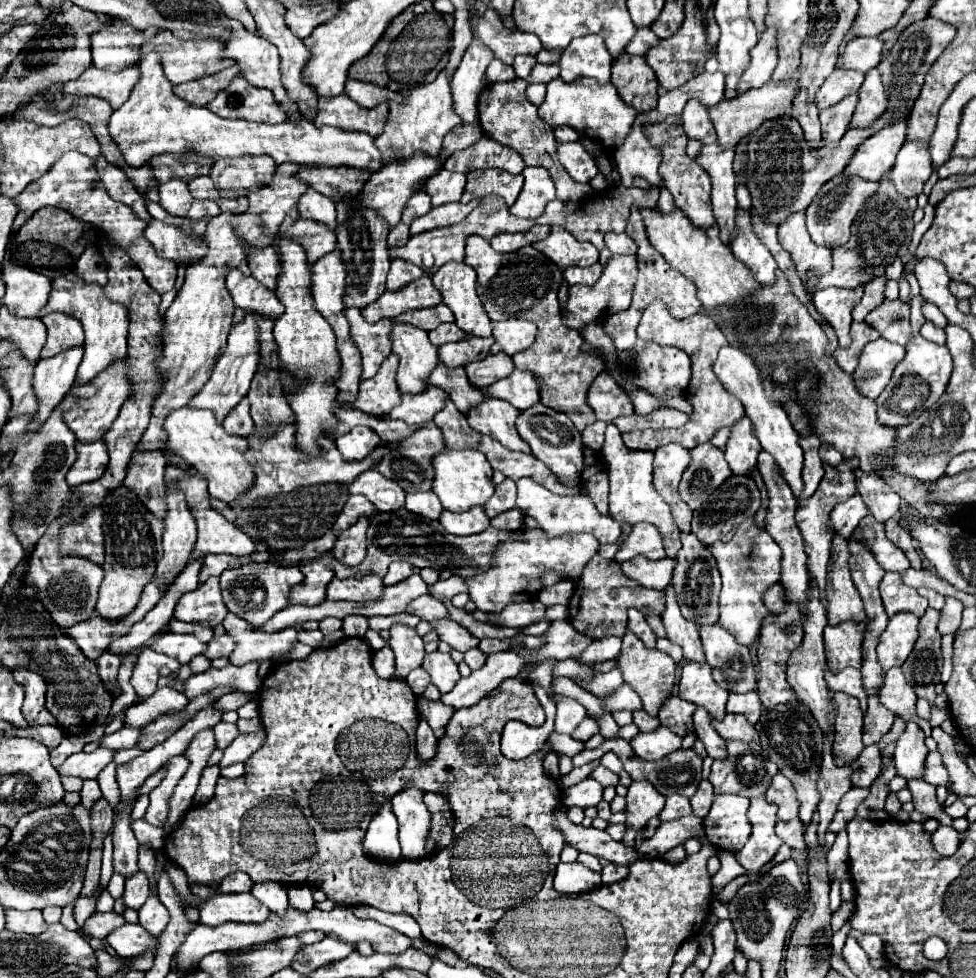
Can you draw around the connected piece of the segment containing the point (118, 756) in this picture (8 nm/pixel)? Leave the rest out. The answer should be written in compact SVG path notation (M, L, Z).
M131 748L131 750L119 750L119 752L115 752L115 756L113 756L113 762L115 764L125 764L125 762L131 762L135 756L139 756L143 750L139 750L139 748Z

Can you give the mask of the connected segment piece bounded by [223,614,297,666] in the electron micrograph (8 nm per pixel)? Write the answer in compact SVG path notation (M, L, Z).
M227 614L223 626L236 644L233 656L229 656L229 660L235 666L243 666L253 660L269 660L273 656L281 658L297 642L295 628L285 628L274 634L266 634L233 614Z

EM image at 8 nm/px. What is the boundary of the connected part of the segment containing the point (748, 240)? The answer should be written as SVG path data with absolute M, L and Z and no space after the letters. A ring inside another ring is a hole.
M737 208L735 220L737 220L737 228L735 228L735 238L731 242L731 250L735 258L739 258L743 264L751 268L759 284L773 284L777 262L761 244L761 240L755 236L751 224L751 212Z

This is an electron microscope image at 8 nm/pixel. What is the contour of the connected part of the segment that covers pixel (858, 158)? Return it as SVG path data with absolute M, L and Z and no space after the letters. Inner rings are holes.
M907 122L885 126L881 132L869 136L861 148L853 154L853 160L845 166L843 176L857 176L863 180L879 180L887 170L893 168L893 160L905 142Z

